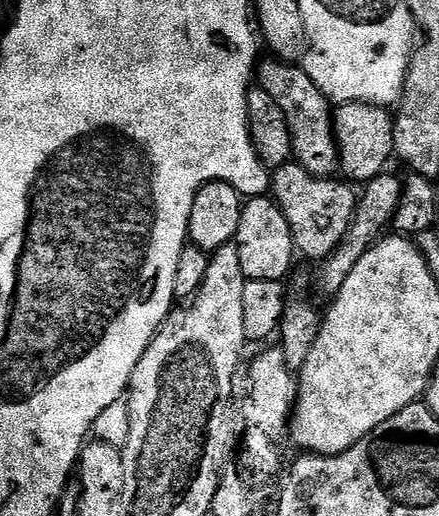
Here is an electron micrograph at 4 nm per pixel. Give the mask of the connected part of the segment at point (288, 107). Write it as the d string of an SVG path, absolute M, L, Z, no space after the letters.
M276 57L262 62L256 68L255 79L259 86L271 93L272 99L283 109L283 117L287 117L287 125L291 129L291 145L293 159L303 170L320 179L332 179L341 171L341 154L337 151L337 138L333 132L334 104L321 92L319 85L311 81L304 66L282 63Z

